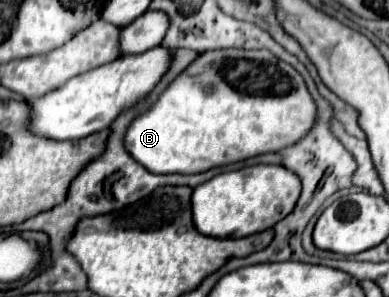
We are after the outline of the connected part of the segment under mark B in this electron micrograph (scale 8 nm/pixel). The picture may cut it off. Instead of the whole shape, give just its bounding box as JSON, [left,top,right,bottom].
[126,49,316,173]

